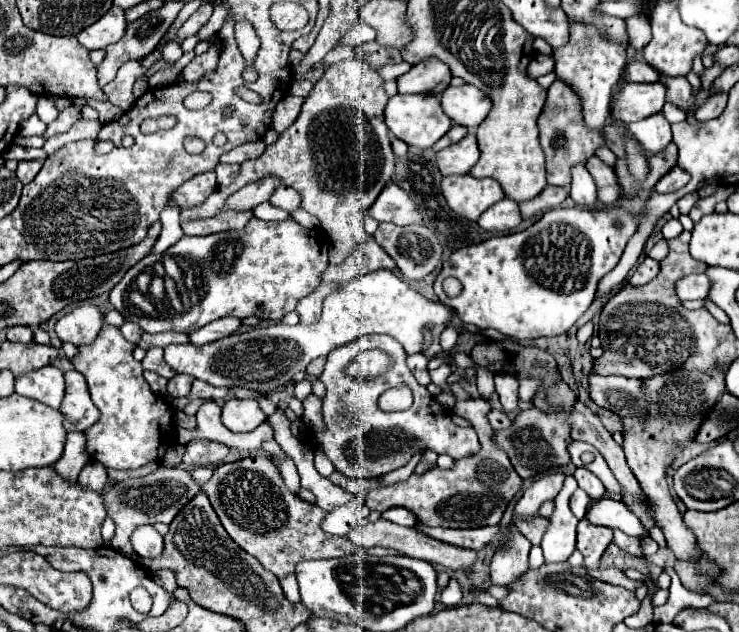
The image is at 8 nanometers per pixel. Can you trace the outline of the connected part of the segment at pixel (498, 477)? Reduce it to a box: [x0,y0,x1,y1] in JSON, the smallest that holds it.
[347,398,523,528]

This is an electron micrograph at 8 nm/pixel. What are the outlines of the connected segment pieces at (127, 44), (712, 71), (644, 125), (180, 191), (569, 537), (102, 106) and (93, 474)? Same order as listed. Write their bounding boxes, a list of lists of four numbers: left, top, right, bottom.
[[97,2,183,88],[701,57,723,90],[629,112,671,154],[169,172,217,210],[541,476,579,564],[85,98,123,124],[79,460,107,492]]

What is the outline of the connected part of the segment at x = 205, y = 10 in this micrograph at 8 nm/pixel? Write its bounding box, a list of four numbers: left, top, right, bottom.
[175,2,213,44]

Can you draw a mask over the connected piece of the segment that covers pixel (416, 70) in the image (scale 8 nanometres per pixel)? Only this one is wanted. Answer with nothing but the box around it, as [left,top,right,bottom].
[397,60,451,94]

